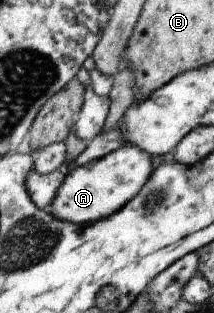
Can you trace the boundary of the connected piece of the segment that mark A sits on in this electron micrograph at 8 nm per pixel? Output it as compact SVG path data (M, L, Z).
M125 144L101 159L66 168L66 176L61 187L57 189L57 195L53 197L48 212L59 221L71 221L79 225L95 223L127 205L143 189L153 170L149 153L141 147Z

